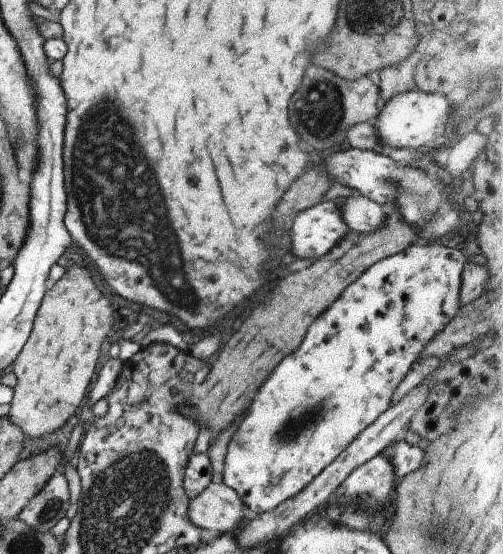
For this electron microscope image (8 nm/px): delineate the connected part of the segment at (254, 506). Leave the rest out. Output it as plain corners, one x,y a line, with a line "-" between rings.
440,241
429,242
428,245
412,244
401,252
371,265
356,281
348,285
340,294
340,297
327,310
324,310
314,320
298,349
285,357
261,385
252,400
251,406
246,411
242,423
238,426
228,444
223,467
223,482
234,489
241,497
244,505
260,514
273,510
283,501
296,496
319,473
322,473
325,467
328,467
344,452
361,431
372,425
391,406
391,399
396,388
406,377
411,365
418,361
418,357
423,353
427,343
430,343
432,338
439,334
445,328
445,325
456,317
458,309
460,309
463,267
466,265
468,258
465,252
455,247
444,246

